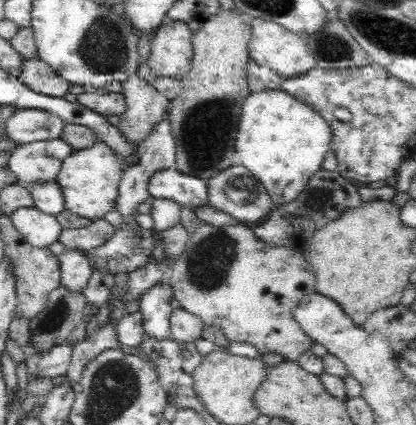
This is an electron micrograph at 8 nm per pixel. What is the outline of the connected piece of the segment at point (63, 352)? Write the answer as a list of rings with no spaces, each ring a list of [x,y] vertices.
[[[61,343],[50,348],[48,352],[29,353],[25,360],[28,374],[39,376],[63,376],[71,363],[72,348],[68,343]]]

